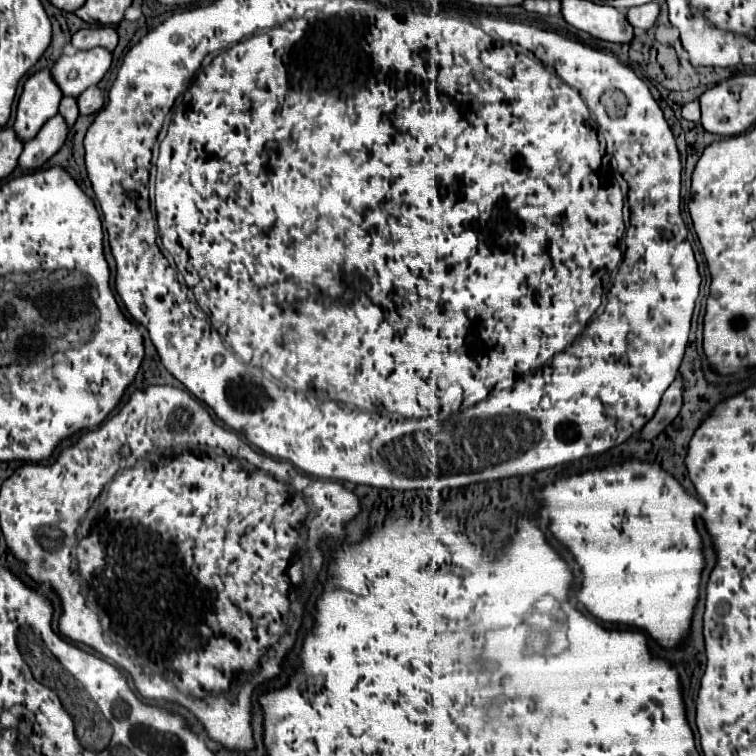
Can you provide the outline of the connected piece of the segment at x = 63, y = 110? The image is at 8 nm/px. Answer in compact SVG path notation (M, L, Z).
M64 97L64 99L60 101L60 115L64 117L66 125L68 125L68 127L72 127L72 125L76 123L76 119L78 119L76 99L72 99L72 97Z

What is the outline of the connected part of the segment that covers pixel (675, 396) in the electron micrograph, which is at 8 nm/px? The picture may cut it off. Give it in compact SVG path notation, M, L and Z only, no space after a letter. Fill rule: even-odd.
M678 377L670 385L670 389L664 393L662 403L656 409L650 423L646 423L646 427L642 427L640 439L644 439L644 441L652 440L660 431L664 431L664 427L678 415L680 407L682 407L682 379Z

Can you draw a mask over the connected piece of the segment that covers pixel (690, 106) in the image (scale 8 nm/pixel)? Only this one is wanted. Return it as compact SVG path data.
M698 101L686 103L682 107L682 117L688 119L688 121L700 121L700 105L698 105Z

